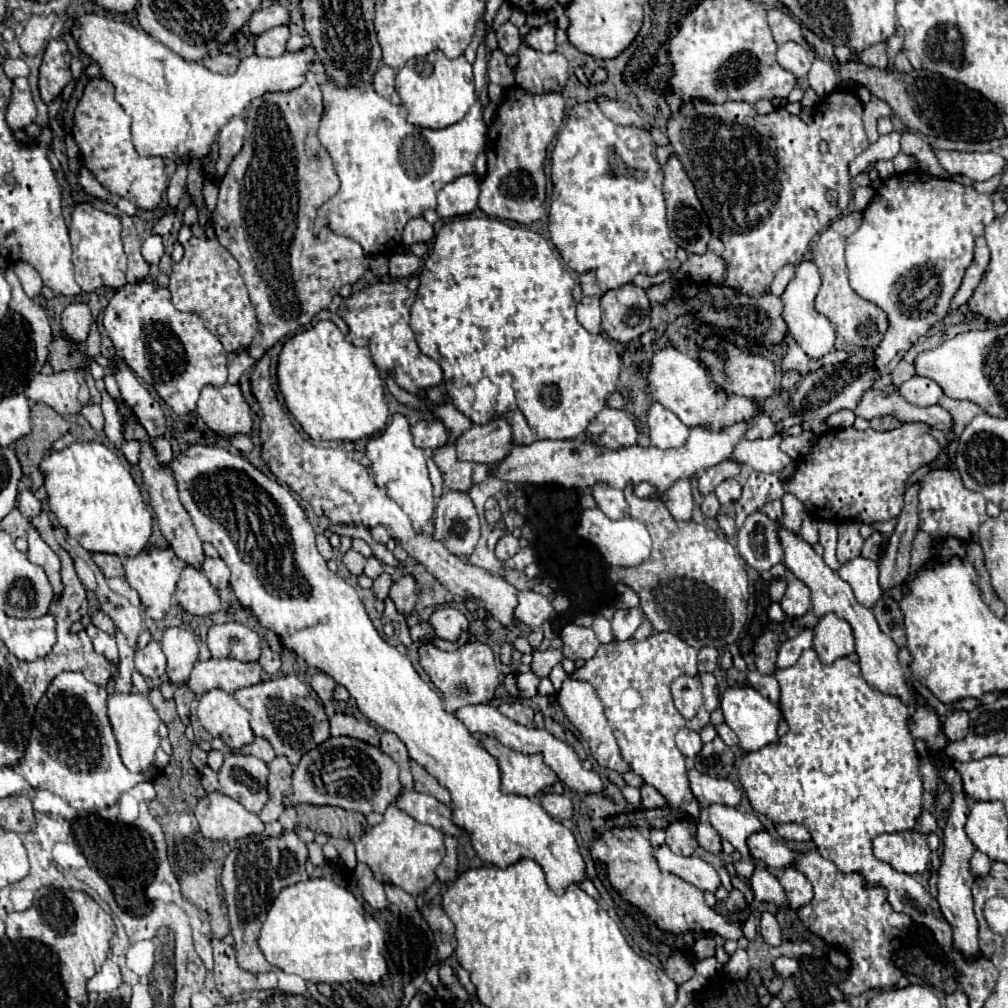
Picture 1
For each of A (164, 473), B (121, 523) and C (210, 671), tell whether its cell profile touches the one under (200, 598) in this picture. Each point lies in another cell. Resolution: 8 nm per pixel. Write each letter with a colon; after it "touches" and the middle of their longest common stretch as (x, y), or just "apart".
A: touches (194, 568)
B: apart
C: apart

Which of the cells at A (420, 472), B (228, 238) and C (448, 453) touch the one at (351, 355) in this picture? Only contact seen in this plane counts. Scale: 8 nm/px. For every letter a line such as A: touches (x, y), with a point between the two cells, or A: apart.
A: touches (382, 431)
B: touches (294, 332)
C: apart

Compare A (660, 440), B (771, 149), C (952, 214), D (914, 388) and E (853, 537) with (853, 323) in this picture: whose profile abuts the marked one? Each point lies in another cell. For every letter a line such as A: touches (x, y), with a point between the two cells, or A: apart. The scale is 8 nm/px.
A: apart
B: touches (826, 229)
C: touches (856, 292)
D: apart
E: apart

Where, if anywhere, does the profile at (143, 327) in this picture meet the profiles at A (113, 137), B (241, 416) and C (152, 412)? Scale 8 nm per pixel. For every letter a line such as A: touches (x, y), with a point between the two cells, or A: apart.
A: apart
B: touches (207, 386)
C: touches (135, 373)

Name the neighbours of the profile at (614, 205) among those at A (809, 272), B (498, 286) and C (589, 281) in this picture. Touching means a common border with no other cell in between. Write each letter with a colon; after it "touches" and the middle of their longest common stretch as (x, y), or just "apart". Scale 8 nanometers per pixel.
A: apart
B: touches (559, 257)
C: touches (595, 279)

